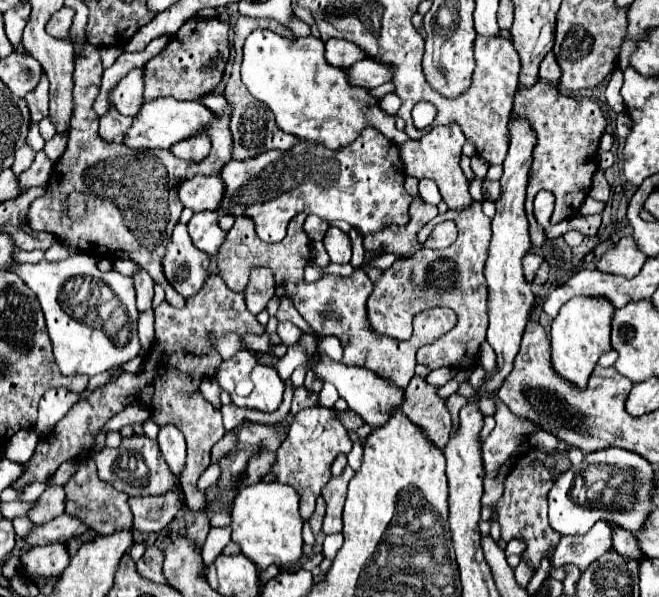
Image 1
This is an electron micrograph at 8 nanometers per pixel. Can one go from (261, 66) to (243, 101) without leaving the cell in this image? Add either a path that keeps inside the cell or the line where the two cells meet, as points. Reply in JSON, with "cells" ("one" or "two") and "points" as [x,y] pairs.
{"cells":"two","points":[[242,80],[247,91],[256,100],[266,103],[266,106],[270,108],[274,115],[276,126],[282,132],[297,136],[299,140]]}

